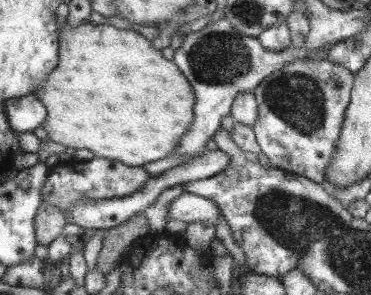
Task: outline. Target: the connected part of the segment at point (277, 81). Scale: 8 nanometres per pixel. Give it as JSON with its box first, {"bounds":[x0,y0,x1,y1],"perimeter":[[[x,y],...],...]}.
{"bounds":[252,57,354,184],"perimeter":[[[303,57],[273,71],[252,89],[257,108],[252,130],[256,147],[267,157],[269,166],[322,184],[324,169],[336,152],[354,79],[342,65]]]}

